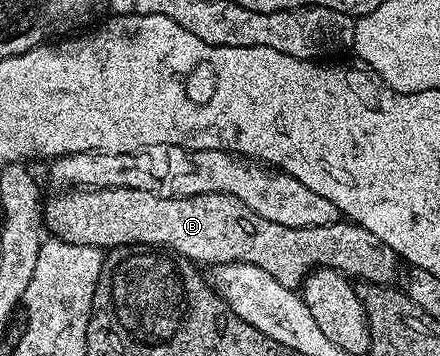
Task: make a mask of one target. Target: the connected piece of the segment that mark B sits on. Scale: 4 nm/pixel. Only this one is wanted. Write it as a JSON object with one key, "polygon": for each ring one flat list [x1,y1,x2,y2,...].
{"polygon":[[129,185,112,189,67,187,56,193,59,193,56,197,48,196,42,206,46,232,60,241,95,245,104,251,120,249,122,245,158,247,160,250,186,257,200,266,204,265,203,267,224,265,234,261,253,264,273,275,282,287,294,290,302,286,308,273,318,268,335,269,348,279,358,279,369,285,390,286,394,282,391,280,398,275,401,265,401,259,393,251,393,247,382,245,373,234,365,231,360,225,341,219,325,227,281,227,281,223,269,223,269,219,261,219,257,211,249,211,249,207,241,203,241,199,224,193,168,197,153,189]]}

